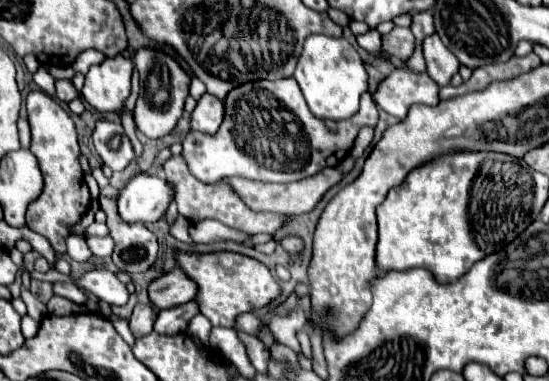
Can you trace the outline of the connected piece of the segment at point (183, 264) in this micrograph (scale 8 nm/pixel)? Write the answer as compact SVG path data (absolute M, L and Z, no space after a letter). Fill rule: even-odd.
M175 250L177 266L197 284L195 302L199 304L199 312L209 318L213 326L231 328L235 316L243 312L251 312L255 308L267 306L273 298L279 296L279 284L271 276L269 268L255 258L237 252L207 252L207 254L191 254Z

